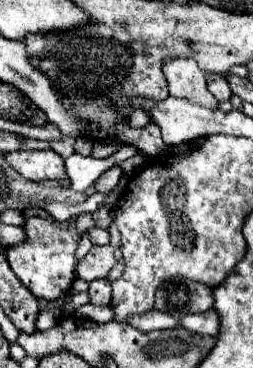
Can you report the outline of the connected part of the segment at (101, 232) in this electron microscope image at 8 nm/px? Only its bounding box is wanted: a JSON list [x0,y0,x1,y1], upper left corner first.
[90,228,110,244]

